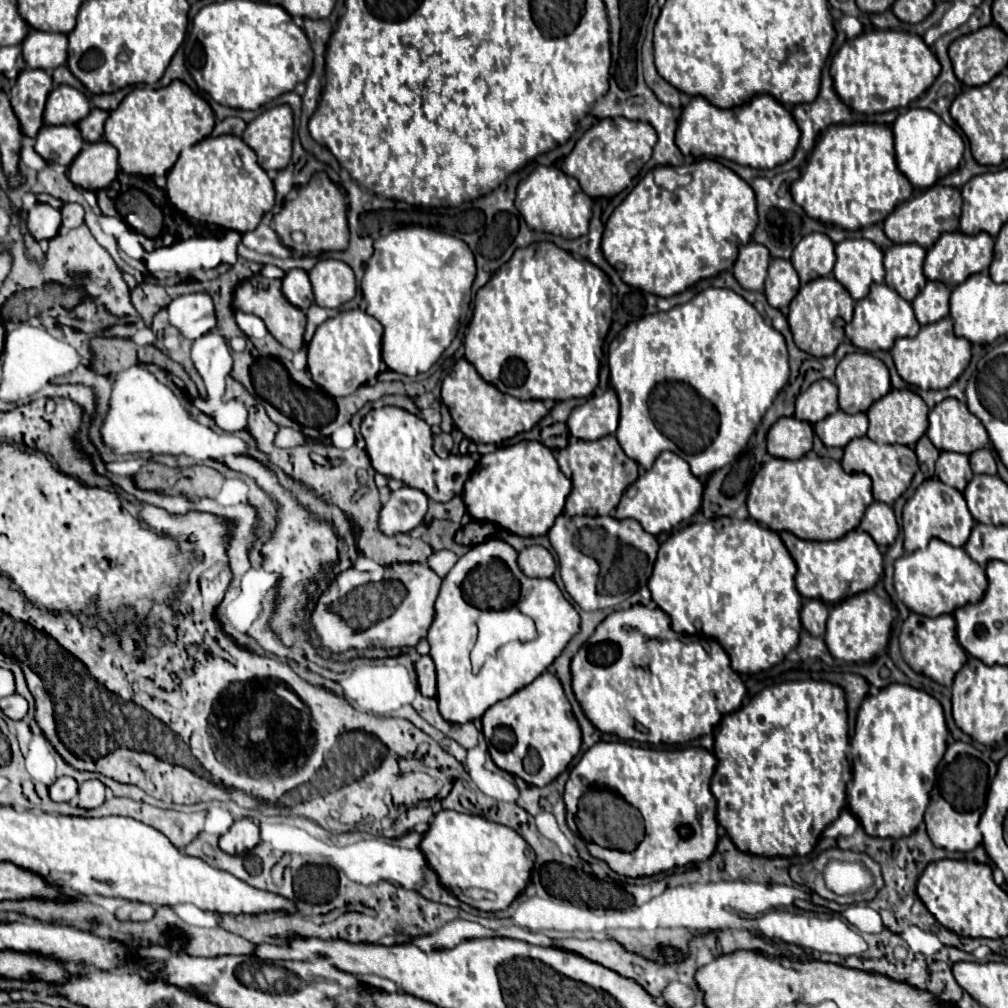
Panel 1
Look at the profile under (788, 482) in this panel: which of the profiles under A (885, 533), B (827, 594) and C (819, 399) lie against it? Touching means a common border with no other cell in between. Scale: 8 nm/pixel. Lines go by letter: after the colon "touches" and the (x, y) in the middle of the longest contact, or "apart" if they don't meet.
A: touches (863, 513)
B: touches (816, 540)
C: apart

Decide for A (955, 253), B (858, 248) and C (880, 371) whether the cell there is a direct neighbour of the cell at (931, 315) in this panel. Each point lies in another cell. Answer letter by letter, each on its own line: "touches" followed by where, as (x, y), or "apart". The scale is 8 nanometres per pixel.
A: touches (940, 281)
B: apart
C: apart

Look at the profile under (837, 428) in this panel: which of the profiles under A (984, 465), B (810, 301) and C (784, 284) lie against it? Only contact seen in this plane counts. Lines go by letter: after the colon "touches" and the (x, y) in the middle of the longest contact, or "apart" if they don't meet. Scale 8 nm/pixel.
A: apart
B: apart
C: apart

